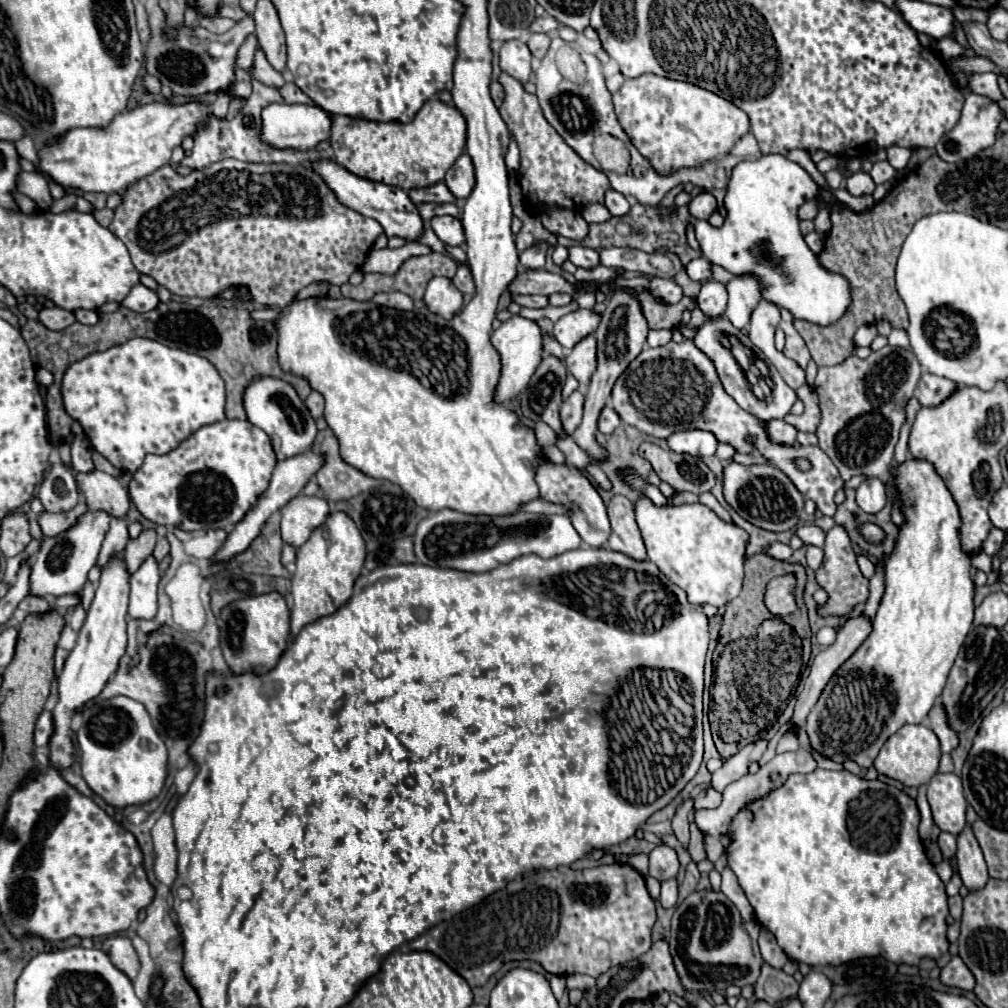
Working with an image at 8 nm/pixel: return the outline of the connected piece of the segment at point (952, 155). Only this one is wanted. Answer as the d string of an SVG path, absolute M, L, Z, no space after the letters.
M968 93L966 95L966 103L964 103L964 109L962 109L962 117L960 121L956 123L956 127L946 133L938 145L936 145L936 153L942 161L946 163L956 163L960 159L968 159L968 157L974 157L978 151L990 147L996 139L996 131L998 131L998 123L1002 119L1002 111L998 107L998 103L990 101L988 97L982 97L982 95L976 95L976 93Z

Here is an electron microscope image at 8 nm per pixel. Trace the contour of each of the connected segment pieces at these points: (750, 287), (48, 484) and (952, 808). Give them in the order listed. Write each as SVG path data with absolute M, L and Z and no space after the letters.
M744 275L734 277L730 283L726 283L728 289L728 305L726 305L726 317L736 329L742 329L750 321L752 309L760 301L760 283L756 277Z
M54 463L38 491L44 510L62 513L74 508L78 503L78 485L72 473L72 467Z
M936 773L928 783L928 803L934 823L952 835L958 835L966 825L966 799L962 781L954 773Z

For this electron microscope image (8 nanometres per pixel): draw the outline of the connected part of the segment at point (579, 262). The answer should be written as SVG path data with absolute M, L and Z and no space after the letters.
M570 245L568 247L568 259L576 267L584 267L584 269L592 269L598 265L598 253L594 249L582 247L582 245Z

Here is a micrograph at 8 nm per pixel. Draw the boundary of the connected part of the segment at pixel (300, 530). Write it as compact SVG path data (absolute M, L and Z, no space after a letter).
M298 495L290 499L282 509L282 539L294 547L300 547L308 541L310 533L324 523L328 517L328 501L324 497Z

